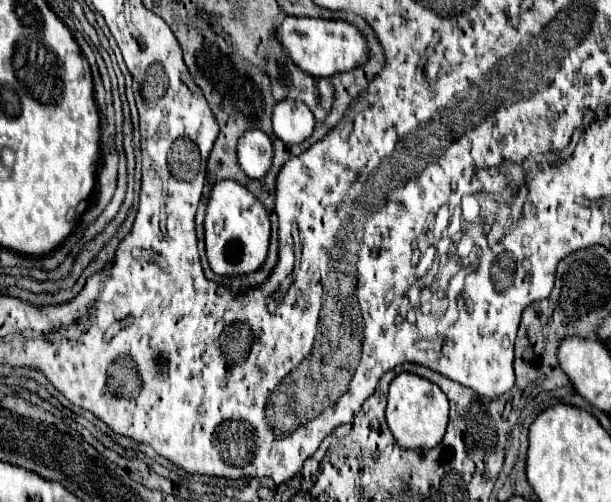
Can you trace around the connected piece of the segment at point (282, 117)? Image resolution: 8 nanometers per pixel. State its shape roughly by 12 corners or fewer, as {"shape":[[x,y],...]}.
{"shape":[[300,100],[274,106],[274,132],[286,144],[304,142],[314,114]]}

